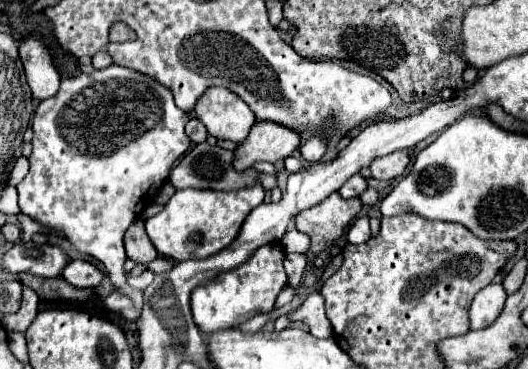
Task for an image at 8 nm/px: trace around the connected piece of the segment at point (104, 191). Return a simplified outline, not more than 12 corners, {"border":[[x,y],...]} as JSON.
{"border":[[110,64],[36,108],[20,210],[106,266],[190,148],[168,88]]}

